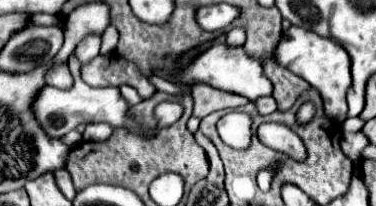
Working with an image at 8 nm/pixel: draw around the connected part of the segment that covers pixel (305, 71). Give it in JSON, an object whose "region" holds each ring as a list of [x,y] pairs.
{"region":[[[290,25],[282,33],[272,55],[274,55],[276,63],[280,63],[282,67],[300,75],[302,79],[306,79],[312,87],[316,87],[324,95],[326,115],[330,115],[330,119],[334,119],[336,123],[346,121],[346,117],[348,117],[346,115],[348,113],[346,91],[352,85],[352,77],[350,77],[350,55],[346,53],[346,49],[342,45],[338,45],[332,39],[320,37],[314,31],[308,31],[304,27]]]}

